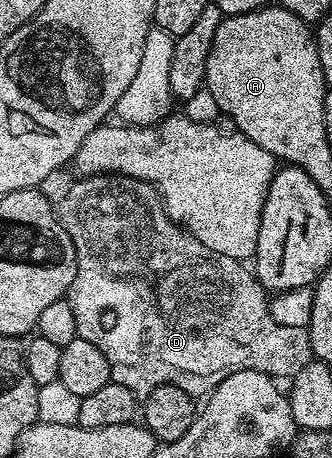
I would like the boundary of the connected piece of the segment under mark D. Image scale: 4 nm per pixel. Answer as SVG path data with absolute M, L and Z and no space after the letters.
M100 175L79 179L74 183L76 185L67 193L67 205L60 204L57 209L61 227L65 227L69 239L75 245L77 255L77 275L71 284L69 300L73 307L73 319L77 323L77 335L93 343L93 347L98 347L101 355L109 359L112 381L121 383L121 387L129 387L129 391L133 391L139 399L145 399L162 385L176 385L192 399L199 399L210 394L211 390L216 389L221 383L221 379L225 379L237 369L256 369L269 377L290 379L297 375L297 371L301 371L301 367L305 367L305 363L313 360L308 330L301 327L287 327L274 321L271 318L268 294L255 278L254 272L244 262L205 247L196 237L191 236L184 226L178 225L167 214L163 198L154 185L147 181L138 181L136 177L118 175Z

